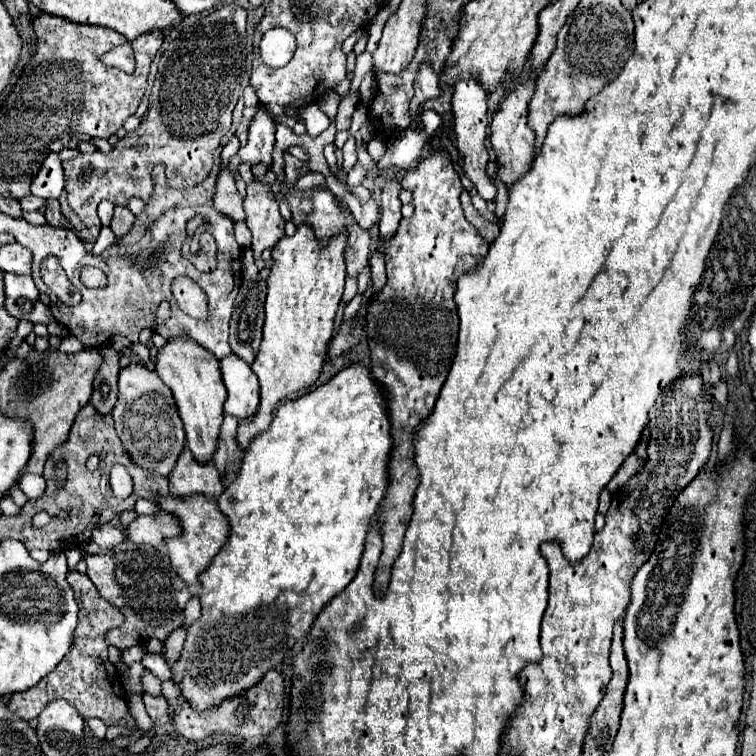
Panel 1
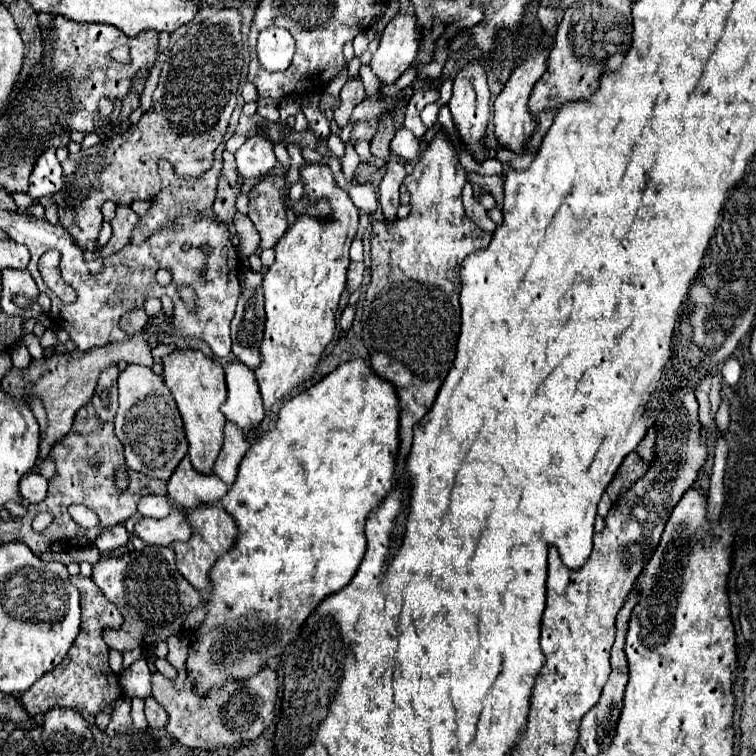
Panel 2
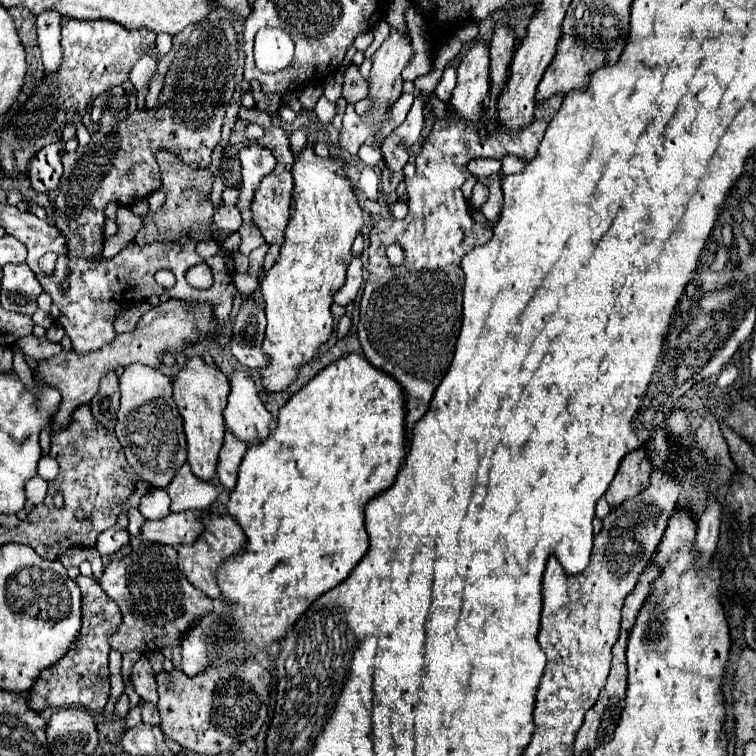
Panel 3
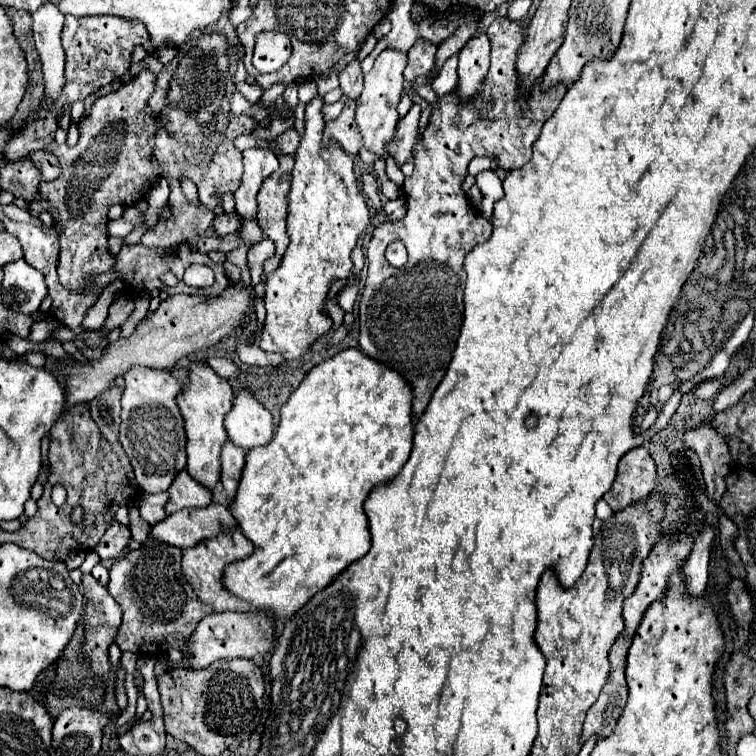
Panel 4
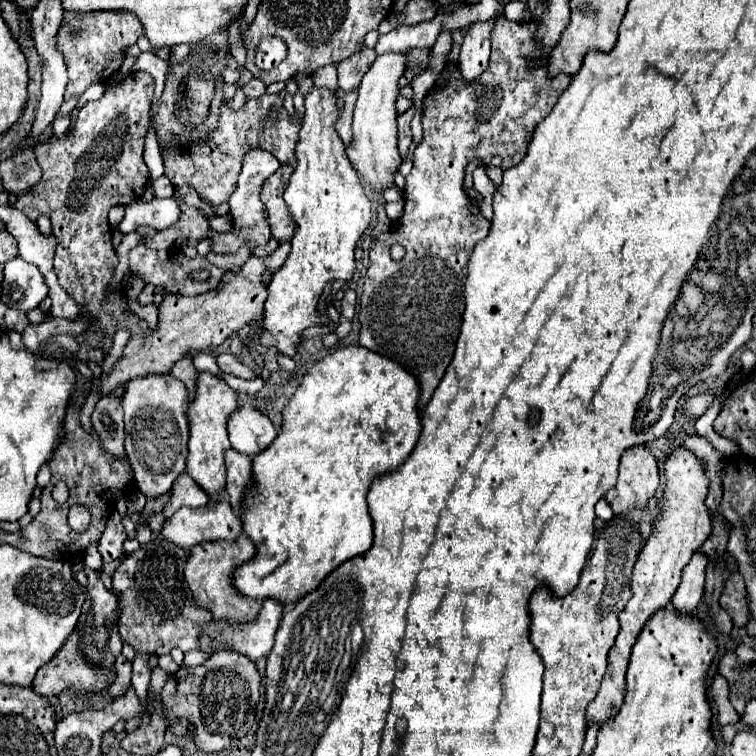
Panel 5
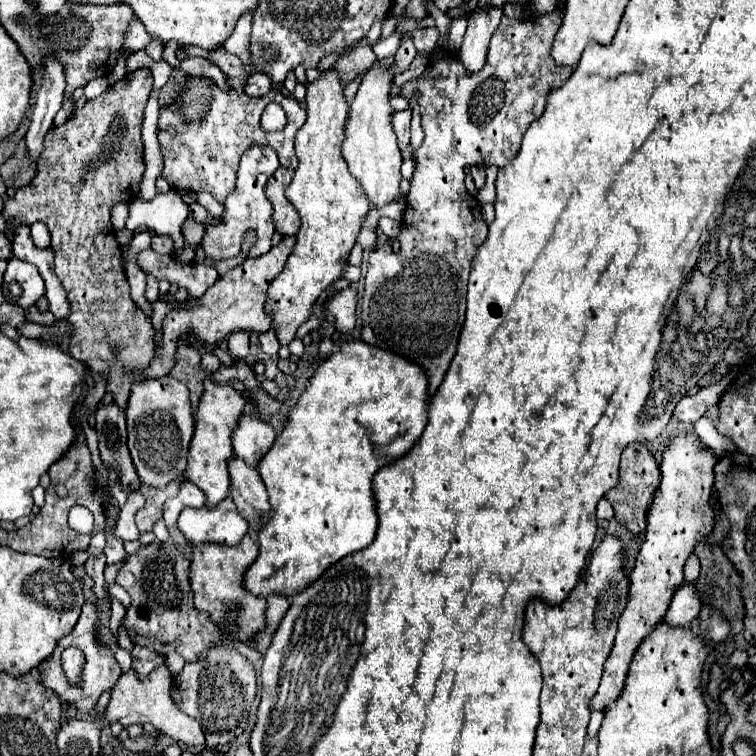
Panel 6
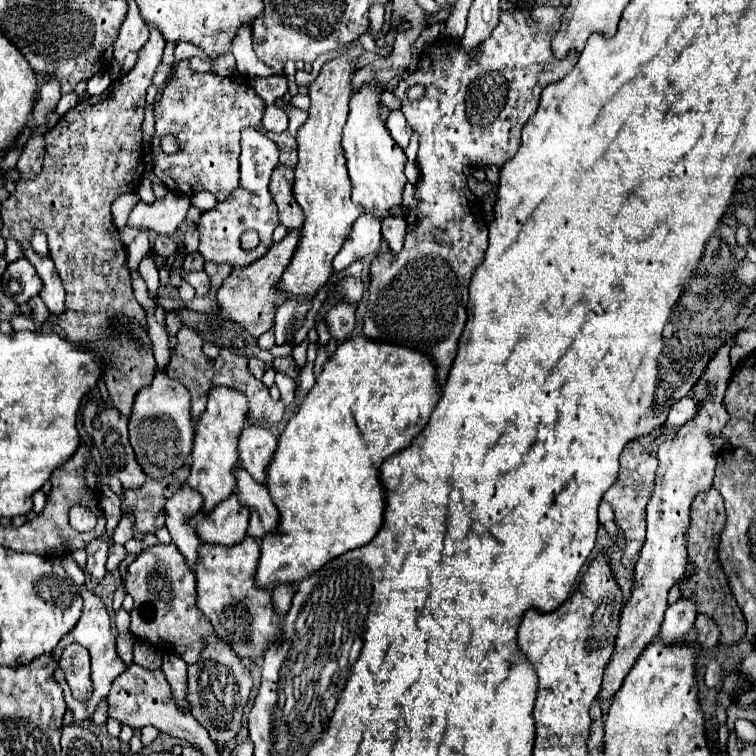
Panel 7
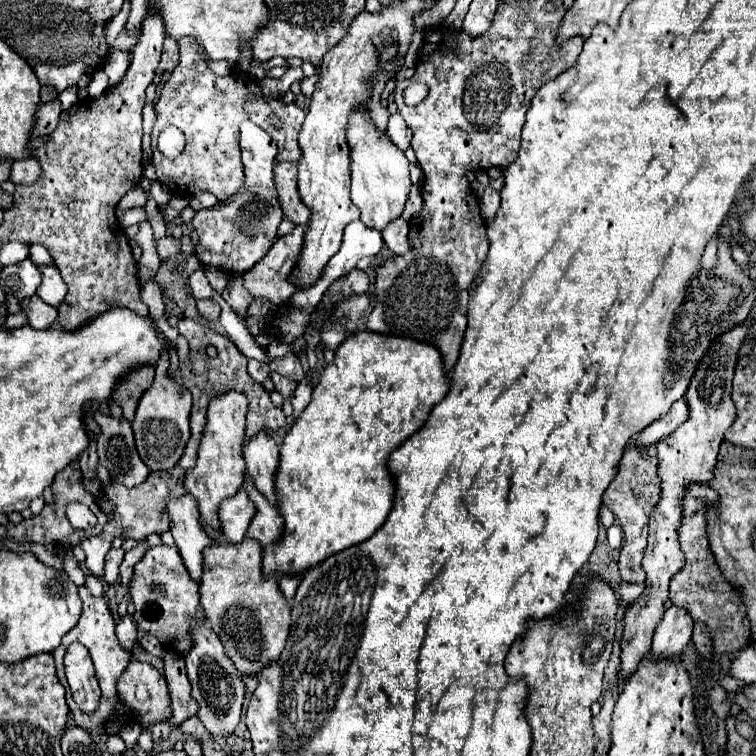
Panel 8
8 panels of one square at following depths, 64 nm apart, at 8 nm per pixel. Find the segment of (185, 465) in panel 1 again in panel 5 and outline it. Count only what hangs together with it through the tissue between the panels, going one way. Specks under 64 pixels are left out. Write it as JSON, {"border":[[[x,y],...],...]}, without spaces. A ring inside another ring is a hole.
{"border":[[[180,476],[180,480],[176,480],[176,484],[172,486],[172,494],[170,494],[170,500],[168,504],[164,504],[164,516],[166,520],[172,518],[172,514],[182,508],[182,506],[190,506],[190,508],[198,508],[198,506],[204,506],[208,504],[208,494],[188,476]]]}

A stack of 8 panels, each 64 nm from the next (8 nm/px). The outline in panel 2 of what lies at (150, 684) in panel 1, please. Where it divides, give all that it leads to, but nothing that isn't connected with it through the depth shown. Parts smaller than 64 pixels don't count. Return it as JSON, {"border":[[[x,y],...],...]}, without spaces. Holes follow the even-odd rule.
{"border":[[[262,668],[258,674],[246,680],[228,678],[222,686],[214,686],[206,696],[198,696],[192,684],[178,690],[176,682],[162,676],[160,672],[154,672],[152,676],[152,696],[168,712],[166,732],[192,750],[200,748],[212,752],[224,746],[256,740],[274,720],[276,694],[278,680],[270,668]]]}

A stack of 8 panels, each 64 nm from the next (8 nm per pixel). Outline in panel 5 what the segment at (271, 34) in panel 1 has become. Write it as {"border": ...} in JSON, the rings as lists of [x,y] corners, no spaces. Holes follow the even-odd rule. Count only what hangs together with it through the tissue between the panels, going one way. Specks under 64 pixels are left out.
{"border":[[[264,38],[256,48],[256,66],[262,70],[276,68],[286,58],[286,44],[280,38]]]}

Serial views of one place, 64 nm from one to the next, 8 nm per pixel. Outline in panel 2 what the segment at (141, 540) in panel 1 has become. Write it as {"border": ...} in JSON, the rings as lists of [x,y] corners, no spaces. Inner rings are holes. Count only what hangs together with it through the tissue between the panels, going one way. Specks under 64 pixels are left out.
{"border":[[[172,508],[170,514],[162,520],[156,518],[142,518],[134,534],[140,536],[148,544],[156,546],[172,546],[174,542],[188,542],[192,536],[192,526],[188,524],[188,518],[178,508]]]}

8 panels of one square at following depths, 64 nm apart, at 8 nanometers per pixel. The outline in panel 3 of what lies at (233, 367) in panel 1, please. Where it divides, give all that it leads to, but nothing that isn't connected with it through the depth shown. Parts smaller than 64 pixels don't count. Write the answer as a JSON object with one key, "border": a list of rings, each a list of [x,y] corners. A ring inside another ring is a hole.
{"border":[[[246,372],[230,376],[230,398],[224,410],[226,428],[246,444],[264,442],[270,436],[272,414],[258,396],[254,380]]]}

